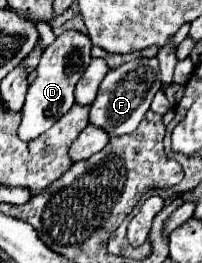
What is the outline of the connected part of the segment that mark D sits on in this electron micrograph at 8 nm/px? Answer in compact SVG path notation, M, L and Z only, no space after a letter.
M67 31L61 37L57 37L55 43L43 51L41 61L37 65L37 75L29 83L29 89L25 95L25 105L21 109L21 125L17 129L17 135L23 141L37 139L61 115L65 115L75 105L73 89L75 89L77 81L81 79L81 75L85 73L87 65L91 63L91 55L89 55L91 47L93 47L93 43L87 35L81 35L79 31Z

